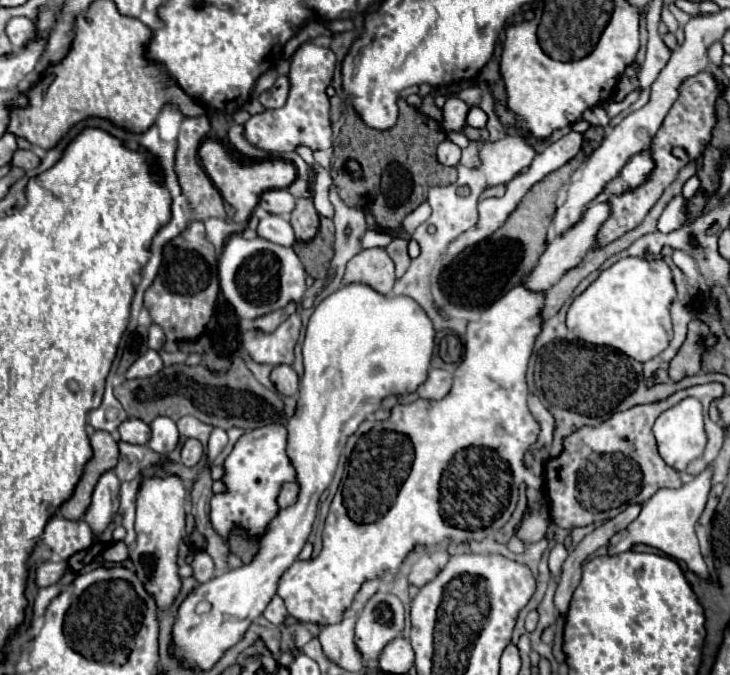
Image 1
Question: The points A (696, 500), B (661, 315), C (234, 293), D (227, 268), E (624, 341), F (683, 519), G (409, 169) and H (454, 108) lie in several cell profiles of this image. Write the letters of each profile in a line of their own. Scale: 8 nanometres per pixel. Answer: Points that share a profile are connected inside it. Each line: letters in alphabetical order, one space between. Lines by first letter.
A F
B E
C D
G
H

